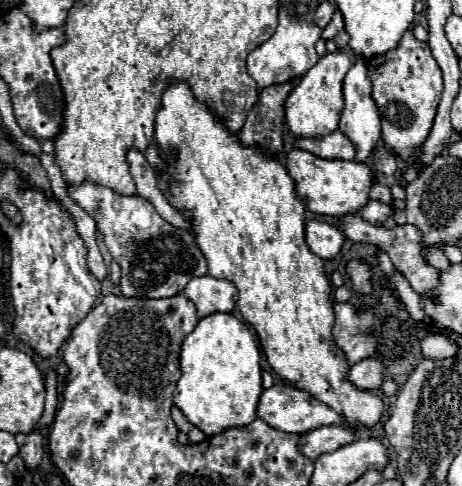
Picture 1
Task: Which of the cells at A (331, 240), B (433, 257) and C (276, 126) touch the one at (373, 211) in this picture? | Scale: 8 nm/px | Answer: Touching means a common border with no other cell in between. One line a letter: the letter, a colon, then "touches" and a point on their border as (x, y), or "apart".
A: apart
B: apart
C: apart

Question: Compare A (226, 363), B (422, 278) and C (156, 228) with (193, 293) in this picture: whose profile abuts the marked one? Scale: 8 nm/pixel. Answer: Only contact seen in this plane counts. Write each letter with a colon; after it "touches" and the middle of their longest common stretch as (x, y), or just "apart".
A: touches (217, 311)
B: apart
C: touches (193, 278)

